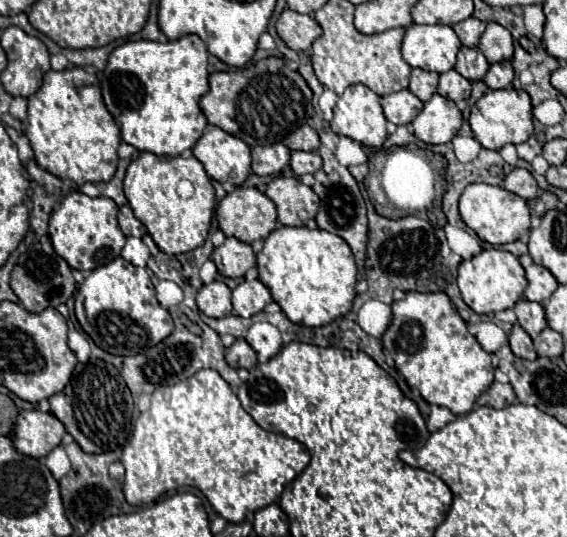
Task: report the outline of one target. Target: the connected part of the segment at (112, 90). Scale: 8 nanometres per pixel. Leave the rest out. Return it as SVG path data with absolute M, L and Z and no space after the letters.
M184 35L176 41L128 41L116 47L102 73L100 81L102 99L110 115L120 127L122 141L136 147L138 151L148 151L154 155L178 157L180 153L194 147L202 137L206 123L204 113L198 107L200 97L208 91L208 51L198 35Z

